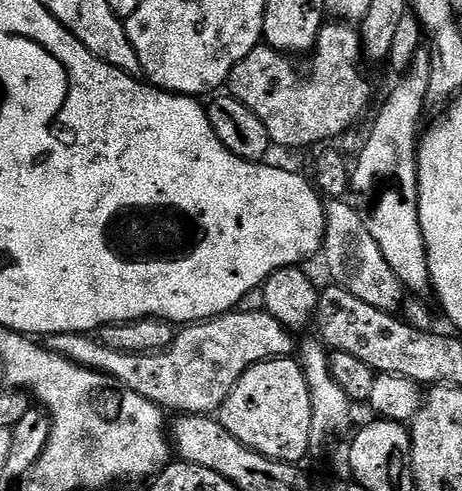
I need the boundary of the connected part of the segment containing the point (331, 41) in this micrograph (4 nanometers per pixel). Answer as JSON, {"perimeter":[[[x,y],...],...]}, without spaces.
{"perimeter":[[[344,21],[325,22],[320,31],[319,51],[320,115],[316,112],[316,87],[311,73],[296,67],[297,60],[283,51],[267,45],[255,47],[230,73],[227,90],[266,125],[266,133],[277,148],[312,147],[320,135],[324,139],[338,138],[363,117],[372,99],[372,83],[360,68],[362,48],[355,26]]]}

